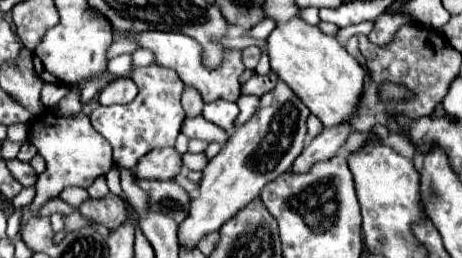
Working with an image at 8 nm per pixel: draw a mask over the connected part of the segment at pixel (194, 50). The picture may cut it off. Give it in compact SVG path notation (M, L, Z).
M144 31L144 33L126 33L126 37L134 37L140 47L150 49L156 55L156 63L162 67L170 67L178 73L178 77L184 81L184 85L192 85L200 91L204 103L216 101L216 99L226 99L226 101L236 101L240 97L240 75L244 73L244 63L242 63L242 51L232 49L226 51L222 63L214 69L206 67L202 63L202 45L180 33L164 33L164 31Z

